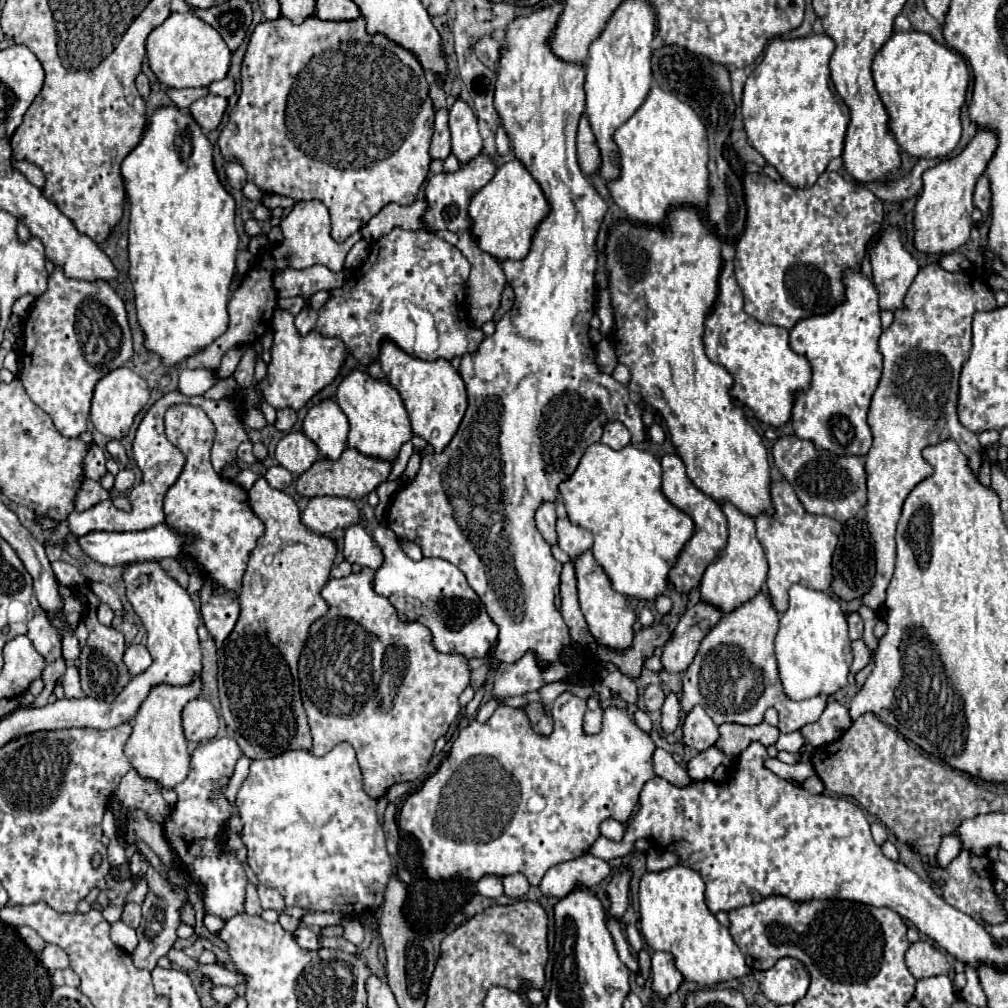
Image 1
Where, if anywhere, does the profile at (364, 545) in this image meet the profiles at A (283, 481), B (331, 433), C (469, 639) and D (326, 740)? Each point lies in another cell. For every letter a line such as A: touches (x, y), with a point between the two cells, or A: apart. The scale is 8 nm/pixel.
A: apart
B: apart
C: touches (380, 547)
D: touches (368, 566)

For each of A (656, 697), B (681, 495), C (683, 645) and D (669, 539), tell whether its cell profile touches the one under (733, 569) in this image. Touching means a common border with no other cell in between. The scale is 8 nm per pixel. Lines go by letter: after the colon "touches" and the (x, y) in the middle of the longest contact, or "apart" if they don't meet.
A: apart
B: touches (722, 548)
C: touches (712, 606)
D: apart

